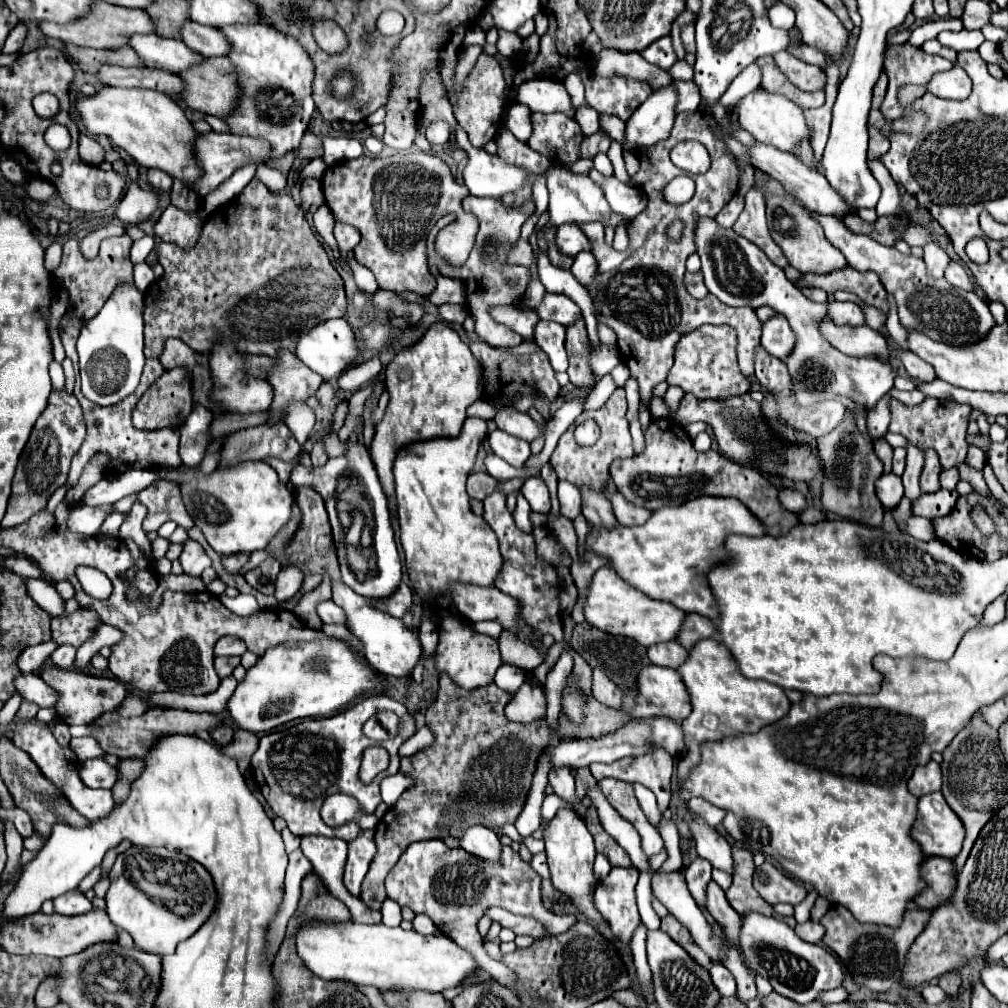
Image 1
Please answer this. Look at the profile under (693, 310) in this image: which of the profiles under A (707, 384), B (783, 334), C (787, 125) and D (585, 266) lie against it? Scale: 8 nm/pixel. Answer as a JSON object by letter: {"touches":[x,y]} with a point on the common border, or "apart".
{"A":{"touches":[698,328]},"B":{"touches":[761,334]},"C":{"touches":[738,118]},"D":{"touches":[596,268]}}

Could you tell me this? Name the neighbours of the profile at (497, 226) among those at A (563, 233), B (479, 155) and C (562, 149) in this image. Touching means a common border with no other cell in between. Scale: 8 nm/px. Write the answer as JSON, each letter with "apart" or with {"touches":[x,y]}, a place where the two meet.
{"A":"apart","B":{"touches":[484,196]},"C":"apart"}

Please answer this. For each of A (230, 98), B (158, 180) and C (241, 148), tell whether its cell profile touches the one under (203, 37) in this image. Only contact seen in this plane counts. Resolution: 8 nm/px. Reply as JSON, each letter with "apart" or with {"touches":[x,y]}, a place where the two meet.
{"A":{"touches":[215,55]},"B":"apart","C":"apart"}

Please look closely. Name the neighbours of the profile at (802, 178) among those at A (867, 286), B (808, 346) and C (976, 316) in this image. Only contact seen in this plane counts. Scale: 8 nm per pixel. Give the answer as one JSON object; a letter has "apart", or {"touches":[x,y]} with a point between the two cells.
{"A":"apart","B":"apart","C":{"touches":[823,214]}}

